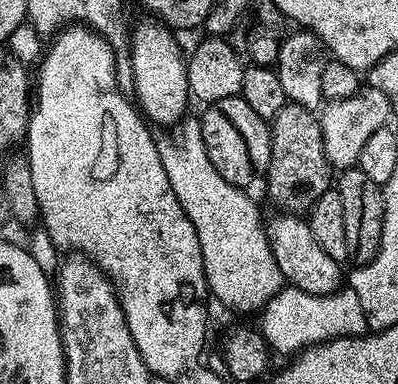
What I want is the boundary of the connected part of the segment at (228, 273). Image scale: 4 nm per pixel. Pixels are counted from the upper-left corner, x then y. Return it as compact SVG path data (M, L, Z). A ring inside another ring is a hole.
M197 117L189 118L180 120L173 143L159 146L163 169L167 169L167 181L171 181L171 189L175 189L179 205L183 205L191 225L195 225L197 230L208 292L219 297L223 305L229 307L233 313L238 311L242 311L245 315L251 314L252 311L253 314L259 313L267 305L267 301L271 301L271 297L275 297L275 293L279 293L283 286L281 270L275 261L273 244L270 243L269 233L266 230L266 220L264 218L261 220L261 211L253 204L250 192L231 185L231 181L227 181L219 173L219 169L211 165L211 157L207 157L207 145L203 145L201 120Z

